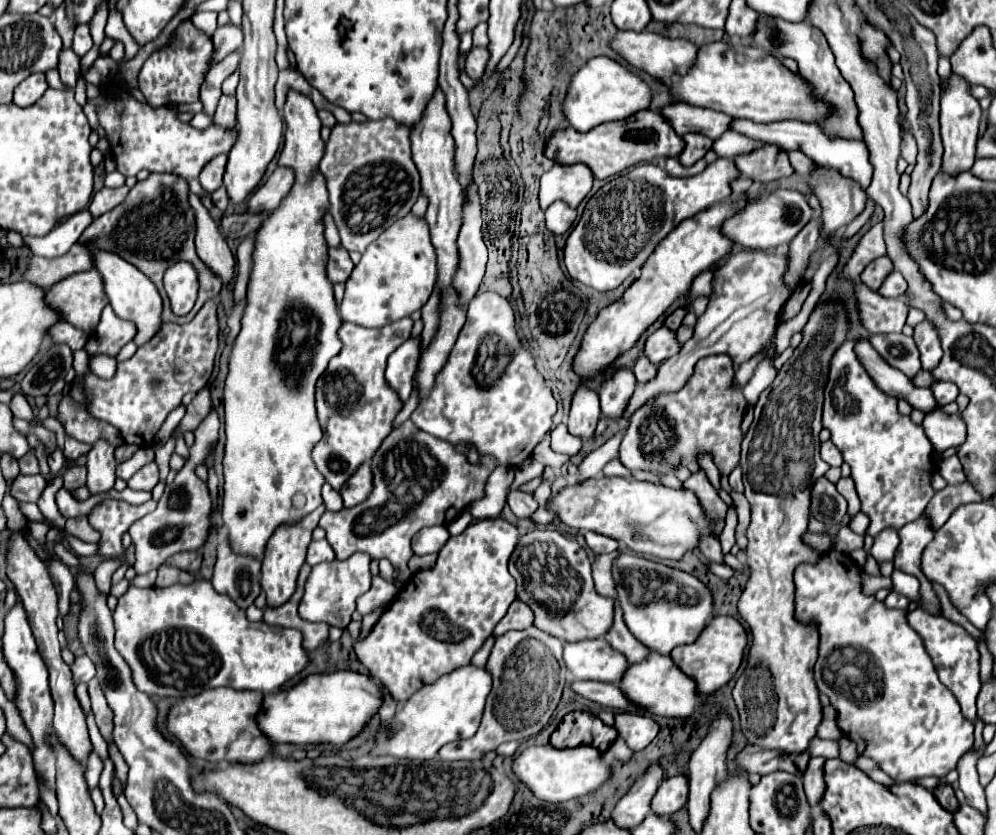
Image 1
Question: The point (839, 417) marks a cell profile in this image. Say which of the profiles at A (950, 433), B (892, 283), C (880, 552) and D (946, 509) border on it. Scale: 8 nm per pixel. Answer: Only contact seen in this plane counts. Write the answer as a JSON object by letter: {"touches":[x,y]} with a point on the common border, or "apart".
{"A":{"touches":[927,437]},"B":"apart","C":{"touches":[885,529]},"D":{"touches":[928,502]}}

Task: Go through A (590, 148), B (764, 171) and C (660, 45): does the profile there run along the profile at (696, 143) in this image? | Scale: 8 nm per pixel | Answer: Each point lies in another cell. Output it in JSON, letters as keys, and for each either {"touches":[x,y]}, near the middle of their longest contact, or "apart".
{"A":{"touches":[683,147]},"B":"apart","C":"apart"}

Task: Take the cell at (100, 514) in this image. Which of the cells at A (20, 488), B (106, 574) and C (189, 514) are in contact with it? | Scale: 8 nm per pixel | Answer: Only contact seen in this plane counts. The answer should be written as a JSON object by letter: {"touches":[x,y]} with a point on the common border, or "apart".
{"A":"apart","B":{"touches":[112,557]},"C":{"touches":[144,516]}}

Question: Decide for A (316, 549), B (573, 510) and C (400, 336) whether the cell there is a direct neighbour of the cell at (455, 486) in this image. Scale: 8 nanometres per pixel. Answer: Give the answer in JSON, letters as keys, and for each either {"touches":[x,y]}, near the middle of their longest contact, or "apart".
{"A":{"touches":[331,547]},"B":"apart","C":{"touches":[381,444]}}

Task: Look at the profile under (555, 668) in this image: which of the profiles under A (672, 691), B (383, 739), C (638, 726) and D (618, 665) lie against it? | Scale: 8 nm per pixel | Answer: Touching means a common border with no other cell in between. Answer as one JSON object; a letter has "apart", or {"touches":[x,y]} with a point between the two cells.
{"A":"apart","B":{"touches":[480,718]},"C":"apart","D":{"touches":[563,660]}}

